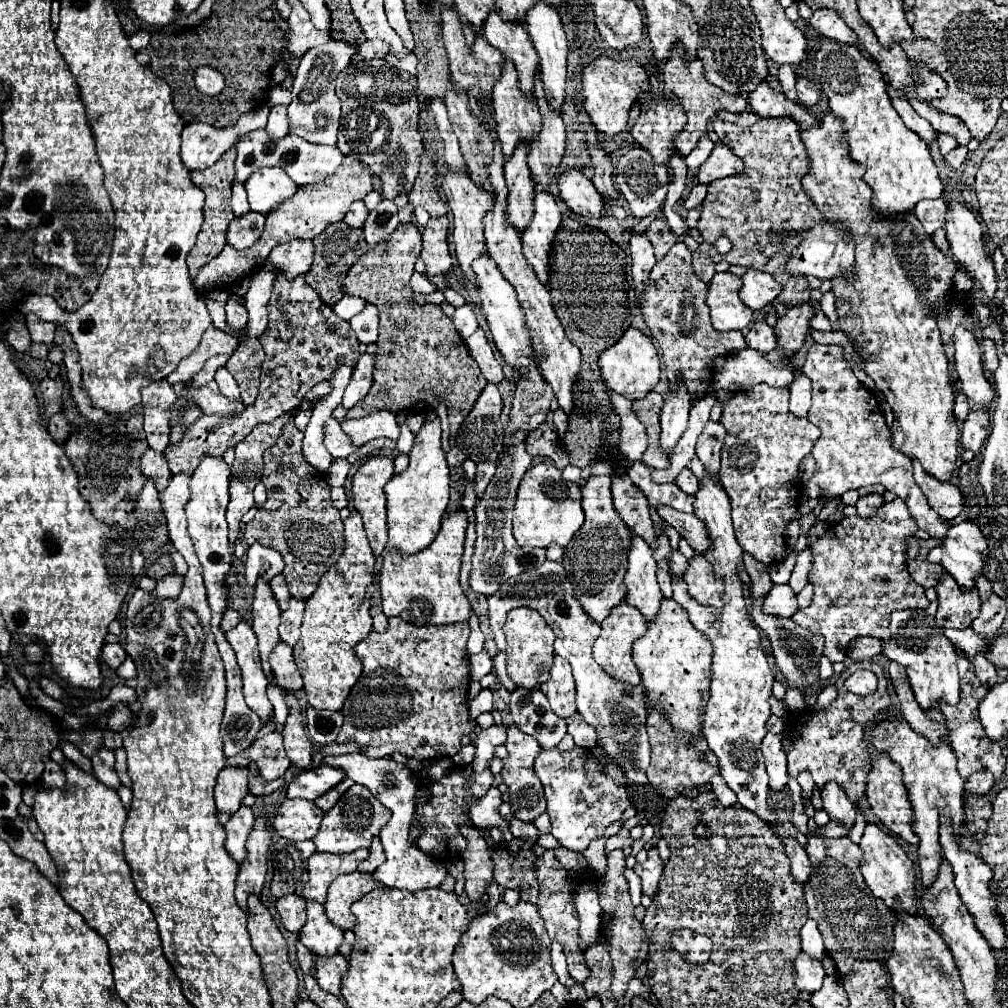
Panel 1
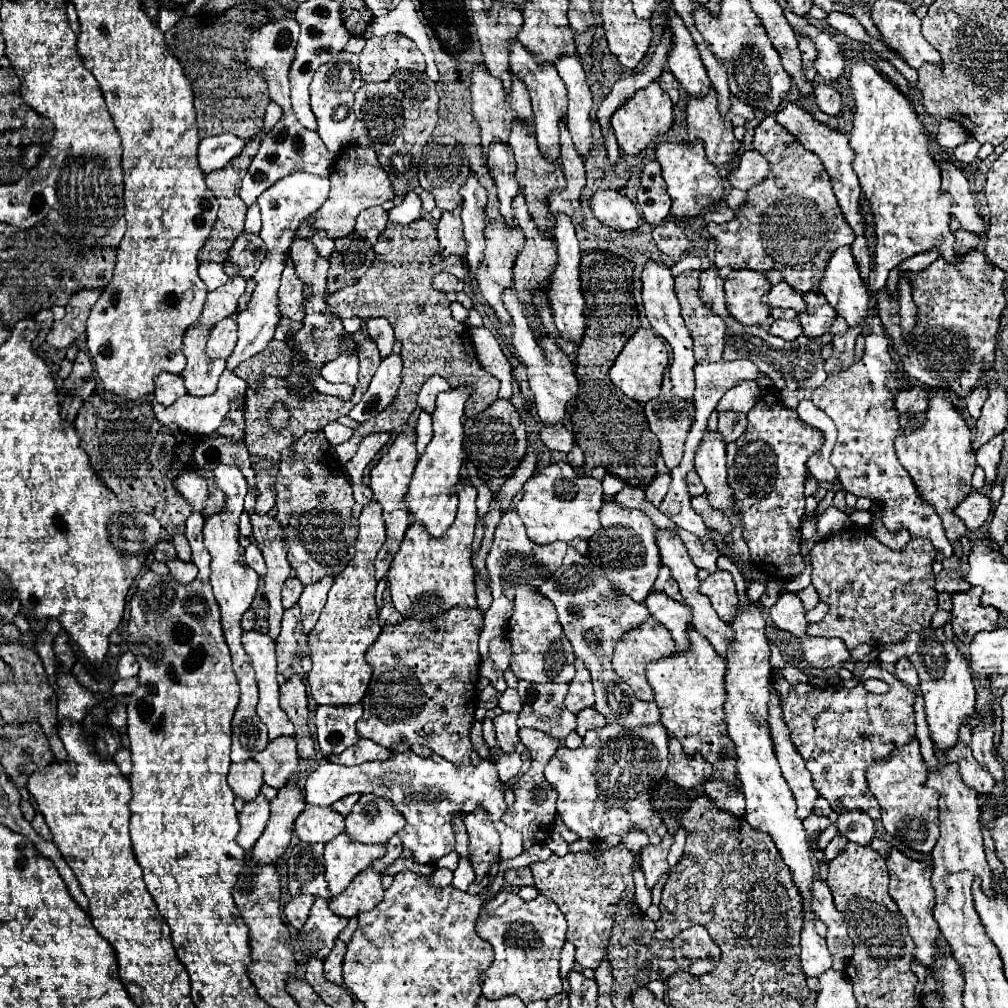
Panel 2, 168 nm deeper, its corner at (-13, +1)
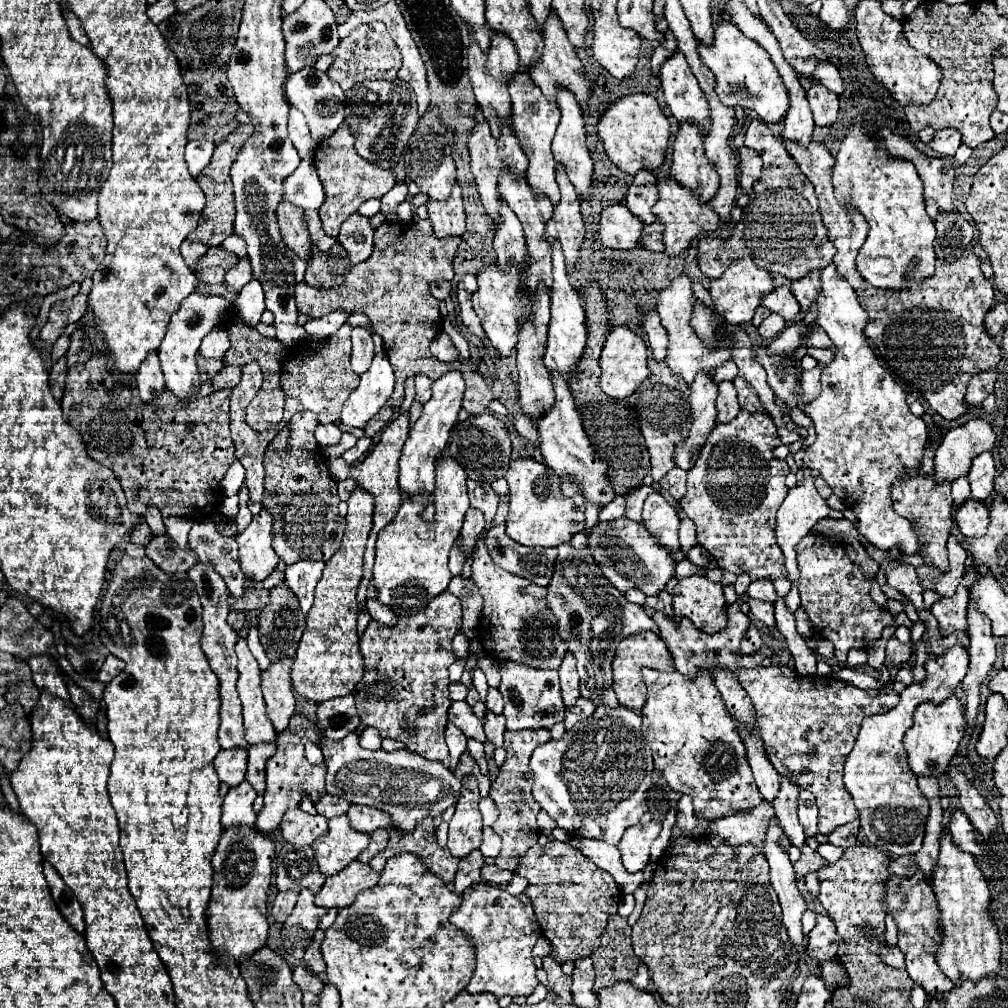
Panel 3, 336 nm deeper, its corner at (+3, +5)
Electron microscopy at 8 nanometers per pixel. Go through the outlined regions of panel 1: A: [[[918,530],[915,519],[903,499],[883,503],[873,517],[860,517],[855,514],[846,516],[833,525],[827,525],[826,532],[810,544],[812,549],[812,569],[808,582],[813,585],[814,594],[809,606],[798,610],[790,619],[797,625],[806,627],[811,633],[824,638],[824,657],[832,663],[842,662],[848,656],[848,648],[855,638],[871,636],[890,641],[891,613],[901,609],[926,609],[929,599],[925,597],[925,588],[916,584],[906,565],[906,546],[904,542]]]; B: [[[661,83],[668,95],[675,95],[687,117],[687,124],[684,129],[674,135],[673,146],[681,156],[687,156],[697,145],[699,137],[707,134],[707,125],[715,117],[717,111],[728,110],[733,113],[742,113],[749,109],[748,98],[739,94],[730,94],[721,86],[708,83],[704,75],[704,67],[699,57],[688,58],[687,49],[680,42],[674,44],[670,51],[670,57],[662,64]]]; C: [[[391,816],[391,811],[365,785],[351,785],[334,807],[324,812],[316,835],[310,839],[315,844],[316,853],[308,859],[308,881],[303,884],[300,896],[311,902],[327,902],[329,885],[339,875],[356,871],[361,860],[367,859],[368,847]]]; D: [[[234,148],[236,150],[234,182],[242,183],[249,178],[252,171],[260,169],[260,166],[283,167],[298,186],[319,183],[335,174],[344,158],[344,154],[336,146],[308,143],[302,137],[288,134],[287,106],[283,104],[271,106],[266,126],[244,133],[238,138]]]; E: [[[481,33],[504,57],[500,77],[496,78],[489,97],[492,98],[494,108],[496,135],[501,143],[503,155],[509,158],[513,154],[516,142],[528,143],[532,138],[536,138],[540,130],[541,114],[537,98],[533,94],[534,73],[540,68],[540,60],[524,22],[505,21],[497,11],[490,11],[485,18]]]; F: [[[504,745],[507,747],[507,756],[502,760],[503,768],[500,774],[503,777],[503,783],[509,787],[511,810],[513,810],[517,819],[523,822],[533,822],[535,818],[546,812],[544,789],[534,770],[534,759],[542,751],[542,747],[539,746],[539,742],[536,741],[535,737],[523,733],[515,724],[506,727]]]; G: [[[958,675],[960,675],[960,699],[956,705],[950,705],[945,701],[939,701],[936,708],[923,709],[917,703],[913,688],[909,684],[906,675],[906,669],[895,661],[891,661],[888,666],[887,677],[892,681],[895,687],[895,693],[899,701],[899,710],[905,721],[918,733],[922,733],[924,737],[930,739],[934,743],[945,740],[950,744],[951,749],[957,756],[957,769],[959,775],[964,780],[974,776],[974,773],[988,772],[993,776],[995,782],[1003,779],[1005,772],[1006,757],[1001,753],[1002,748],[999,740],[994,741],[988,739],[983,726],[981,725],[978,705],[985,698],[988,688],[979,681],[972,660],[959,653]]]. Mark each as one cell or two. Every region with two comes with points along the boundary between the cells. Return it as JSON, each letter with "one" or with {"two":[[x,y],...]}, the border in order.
{"A":"one","B":"one","C":{"two":[[367,849],[363,847],[356,848],[342,855],[330,852],[316,852]]},"D":{"two":[[264,128],[266,133],[274,139],[287,134]]},"E":{"two":[[504,58],[508,57],[513,62],[516,69],[518,86],[526,93],[532,94]]},"F":"one","G":{"two":[[937,707],[943,716],[948,741]]}}

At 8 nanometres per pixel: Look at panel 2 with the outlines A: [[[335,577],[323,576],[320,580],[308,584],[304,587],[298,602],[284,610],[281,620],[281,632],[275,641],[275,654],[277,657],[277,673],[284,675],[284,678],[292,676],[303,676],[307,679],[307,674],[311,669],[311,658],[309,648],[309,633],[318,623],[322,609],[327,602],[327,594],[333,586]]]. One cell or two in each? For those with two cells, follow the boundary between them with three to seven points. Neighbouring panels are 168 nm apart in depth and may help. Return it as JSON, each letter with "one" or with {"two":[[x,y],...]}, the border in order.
{"A":{"two":[[297,602],[300,608],[303,629],[308,633]]}}

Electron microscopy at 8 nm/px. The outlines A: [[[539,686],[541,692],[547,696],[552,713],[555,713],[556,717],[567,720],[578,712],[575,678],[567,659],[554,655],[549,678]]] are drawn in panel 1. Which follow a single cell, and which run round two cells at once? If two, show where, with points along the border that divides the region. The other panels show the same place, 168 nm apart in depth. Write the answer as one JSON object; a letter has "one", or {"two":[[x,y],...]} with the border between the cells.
{"A":"one"}

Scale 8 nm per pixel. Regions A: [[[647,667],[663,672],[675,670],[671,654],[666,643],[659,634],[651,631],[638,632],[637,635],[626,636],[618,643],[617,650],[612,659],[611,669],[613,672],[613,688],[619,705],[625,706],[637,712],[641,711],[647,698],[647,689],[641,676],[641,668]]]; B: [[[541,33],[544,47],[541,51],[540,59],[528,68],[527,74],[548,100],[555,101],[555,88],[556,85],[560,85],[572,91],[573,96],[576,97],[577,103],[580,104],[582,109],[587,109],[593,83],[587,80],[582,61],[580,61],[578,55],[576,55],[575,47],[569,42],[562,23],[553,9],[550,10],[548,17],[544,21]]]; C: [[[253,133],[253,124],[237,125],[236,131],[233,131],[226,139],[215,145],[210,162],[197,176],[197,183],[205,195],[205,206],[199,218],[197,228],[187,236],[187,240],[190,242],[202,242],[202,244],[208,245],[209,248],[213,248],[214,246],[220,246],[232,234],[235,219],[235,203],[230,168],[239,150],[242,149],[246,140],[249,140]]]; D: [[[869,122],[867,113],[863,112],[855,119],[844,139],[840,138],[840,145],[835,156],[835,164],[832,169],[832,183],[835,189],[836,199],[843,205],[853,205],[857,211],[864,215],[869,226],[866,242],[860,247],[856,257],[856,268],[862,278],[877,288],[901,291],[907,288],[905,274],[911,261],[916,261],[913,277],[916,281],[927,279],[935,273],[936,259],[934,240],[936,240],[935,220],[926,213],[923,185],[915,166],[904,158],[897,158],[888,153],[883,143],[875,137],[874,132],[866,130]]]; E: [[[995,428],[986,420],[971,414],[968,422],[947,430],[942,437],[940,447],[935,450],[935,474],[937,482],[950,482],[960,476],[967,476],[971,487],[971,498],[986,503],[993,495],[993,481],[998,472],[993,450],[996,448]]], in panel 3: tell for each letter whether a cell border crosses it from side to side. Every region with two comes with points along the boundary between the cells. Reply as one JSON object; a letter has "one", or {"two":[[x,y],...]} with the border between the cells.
{"A":"one","B":"one","C":"one","D":"one","E":{"two":[[992,451],[984,450],[976,455],[971,460],[967,475]]}}

